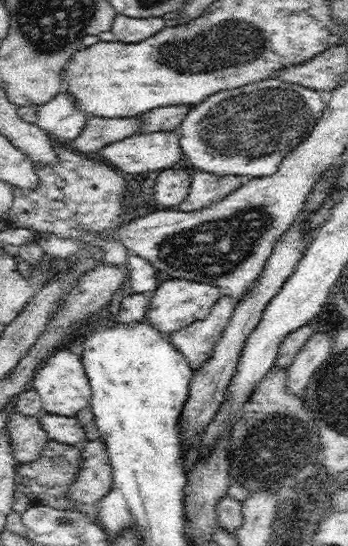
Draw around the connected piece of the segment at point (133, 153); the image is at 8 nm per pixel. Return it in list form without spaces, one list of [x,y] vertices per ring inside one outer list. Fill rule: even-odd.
[[[140,131],[129,135],[120,141],[109,143],[95,156],[103,163],[107,163],[116,169],[122,169],[124,173],[146,173],[146,171],[162,171],[172,168],[182,159],[184,152],[180,148],[178,131],[154,131],[154,133],[142,133]]]

